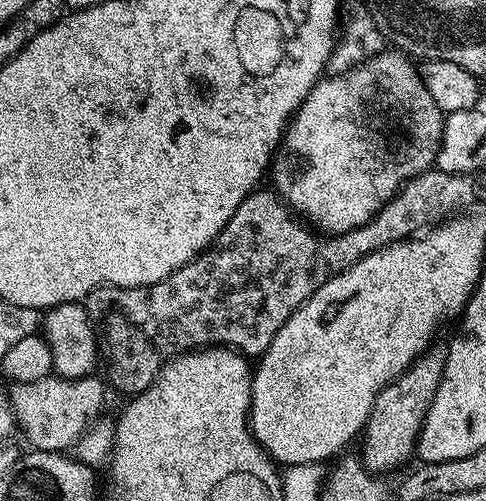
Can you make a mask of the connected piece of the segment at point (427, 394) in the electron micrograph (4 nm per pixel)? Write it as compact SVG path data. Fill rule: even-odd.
M435 342L400 378L392 380L376 397L376 405L372 405L360 450L360 458L366 470L386 473L382 471L390 471L408 462L410 455L412 459L422 424L426 421L428 409L436 397L436 389L440 389L440 381L444 377L444 365L448 361L446 348L445 342Z

